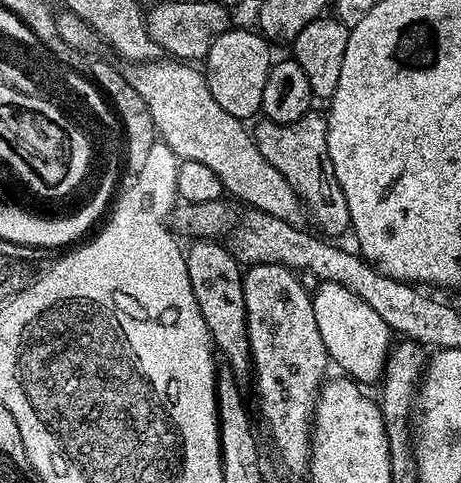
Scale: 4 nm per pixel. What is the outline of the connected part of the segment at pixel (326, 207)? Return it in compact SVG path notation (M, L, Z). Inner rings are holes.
M307 112L300 116L300 120L295 122L272 122L262 120L258 127L253 127L252 133L254 142L260 148L260 156L272 164L292 184L294 191L298 193L298 199L302 201L303 206L311 223L315 222L319 226L317 229L323 235L334 236L330 234L347 233L350 230L350 213L348 212L348 200L344 200L344 192L336 180L336 172L332 168L332 156L328 156L328 136L326 135L326 116L325 113Z

